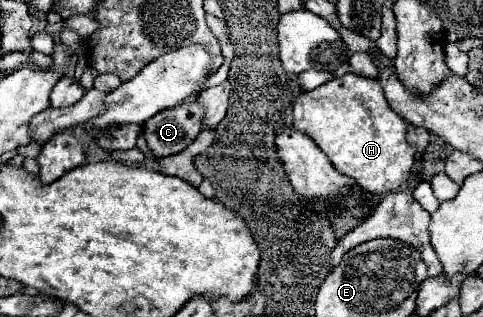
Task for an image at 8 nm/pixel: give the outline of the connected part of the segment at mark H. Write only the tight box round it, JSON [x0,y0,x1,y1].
[293,72,417,192]

